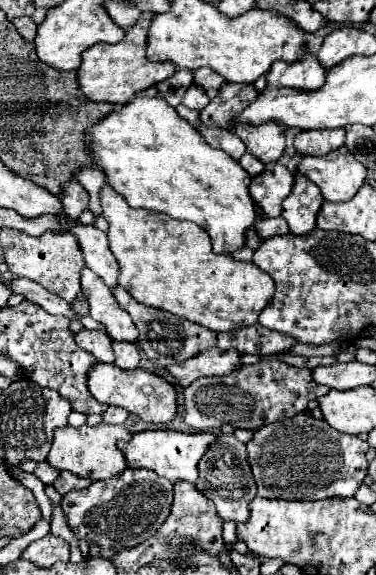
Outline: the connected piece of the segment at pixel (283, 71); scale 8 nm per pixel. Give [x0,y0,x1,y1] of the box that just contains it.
[268,53,326,89]

